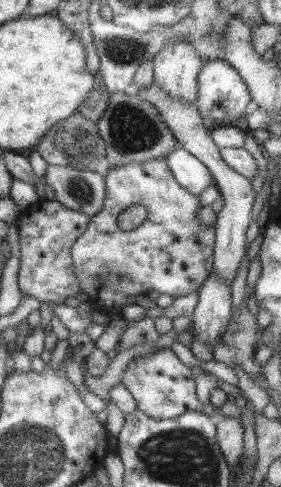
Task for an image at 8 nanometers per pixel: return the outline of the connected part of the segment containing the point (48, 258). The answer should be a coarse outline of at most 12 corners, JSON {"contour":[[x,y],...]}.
{"contour":[[57,198],[17,222],[19,285],[39,302],[81,296],[72,243],[88,215]]}

